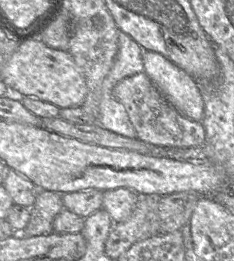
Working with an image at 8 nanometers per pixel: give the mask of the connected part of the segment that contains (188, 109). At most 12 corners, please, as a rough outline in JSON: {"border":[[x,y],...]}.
{"border":[[143,50],[144,72],[182,115],[201,121],[195,80]]}

